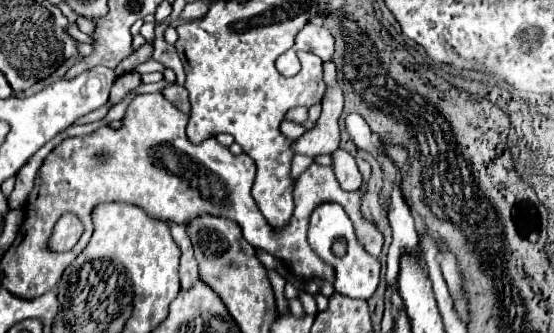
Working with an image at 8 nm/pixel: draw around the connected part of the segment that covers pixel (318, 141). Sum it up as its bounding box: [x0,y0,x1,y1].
[291,62,343,156]

